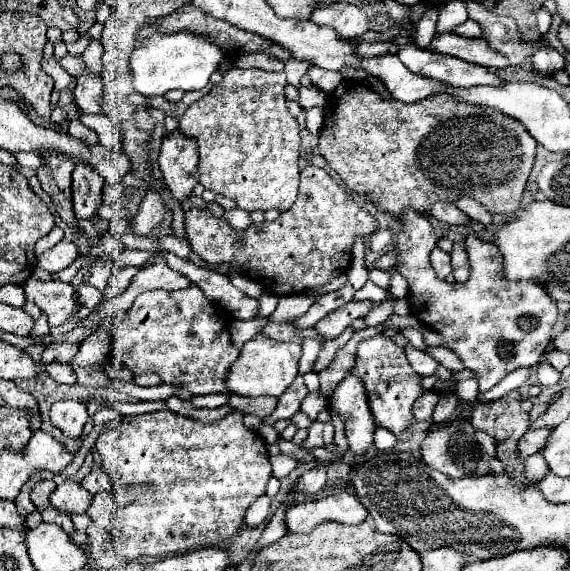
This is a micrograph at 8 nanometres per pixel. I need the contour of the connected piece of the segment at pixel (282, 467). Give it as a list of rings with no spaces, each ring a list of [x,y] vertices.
[[[285,453],[273,455],[271,457],[271,465],[273,465],[273,477],[277,477],[277,479],[287,477],[289,471],[297,467],[297,463],[293,463],[293,457],[287,457]]]

